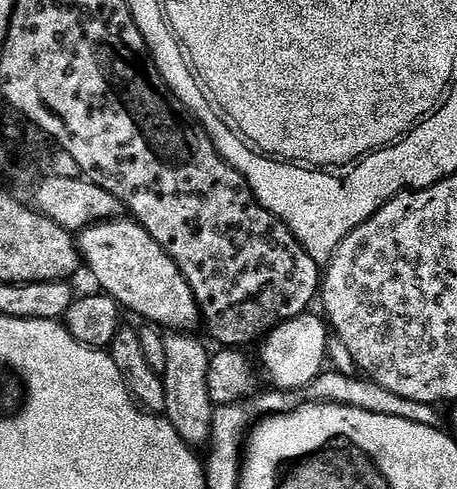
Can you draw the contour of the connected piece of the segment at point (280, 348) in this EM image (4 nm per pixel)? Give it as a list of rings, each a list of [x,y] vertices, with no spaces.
[[[303,314],[278,324],[261,341],[262,368],[275,389],[301,389],[327,367],[326,338],[328,324],[321,315]]]

